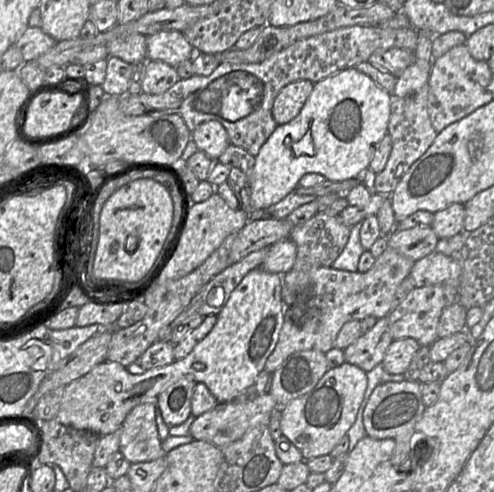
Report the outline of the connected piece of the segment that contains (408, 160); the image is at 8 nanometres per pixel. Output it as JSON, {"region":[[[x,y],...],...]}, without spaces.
{"region":[[[426,83],[416,93],[406,97],[391,97],[387,134],[392,139],[392,150],[385,168],[376,175],[376,193],[390,196],[403,175],[431,146],[437,132],[428,114],[429,85]]]}

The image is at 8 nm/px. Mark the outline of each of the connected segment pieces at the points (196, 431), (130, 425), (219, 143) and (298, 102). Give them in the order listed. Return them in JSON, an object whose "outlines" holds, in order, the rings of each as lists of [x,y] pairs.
{"outlines":[[[[270,393],[260,394],[247,403],[219,403],[214,409],[195,418],[189,435],[221,448],[242,438],[252,425],[277,408],[280,407]]],[[[155,402],[137,405],[128,413],[120,428],[119,452],[131,464],[166,455],[158,434]]],[[[209,120],[198,125],[191,133],[199,151],[204,152],[213,161],[218,161],[220,155],[230,145],[228,133],[224,126],[215,120]]],[[[297,80],[281,89],[272,107],[272,116],[277,125],[286,124],[299,114],[313,86],[314,83],[309,80]]]]}

